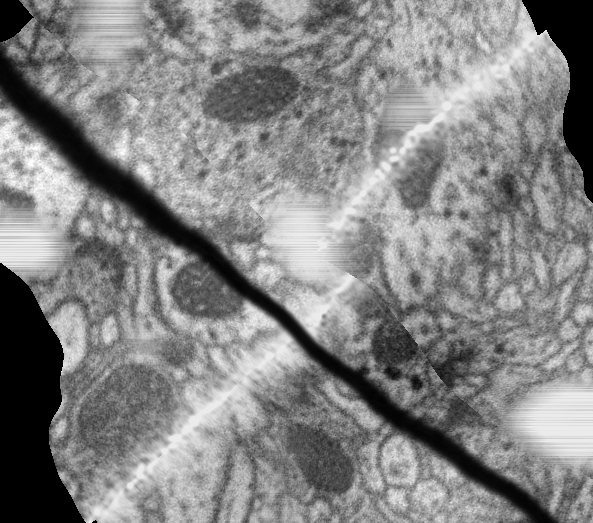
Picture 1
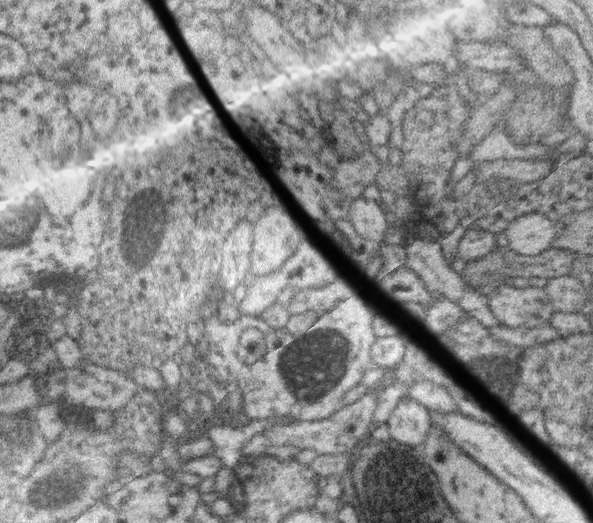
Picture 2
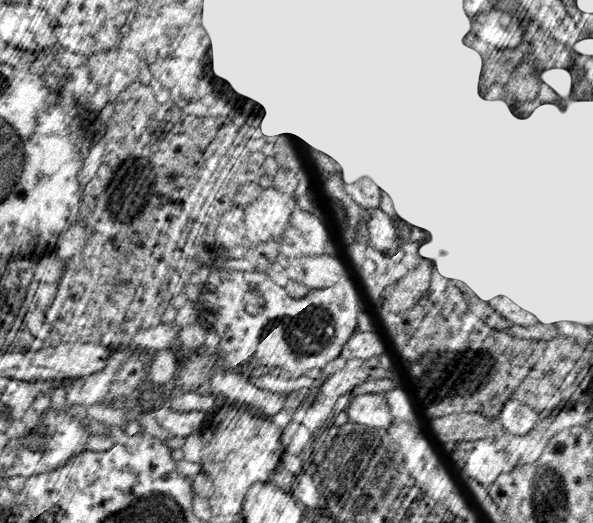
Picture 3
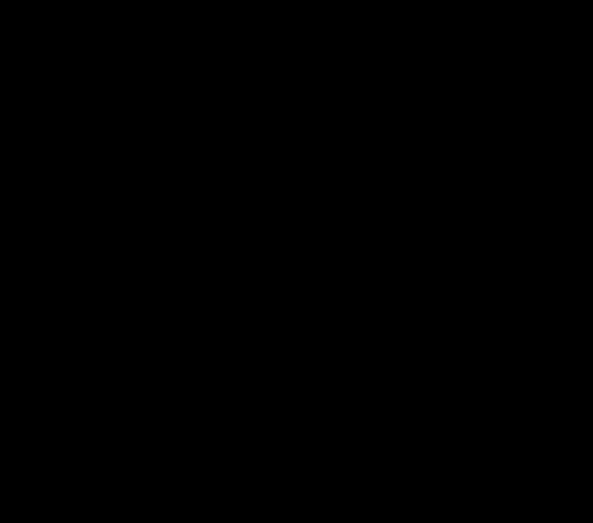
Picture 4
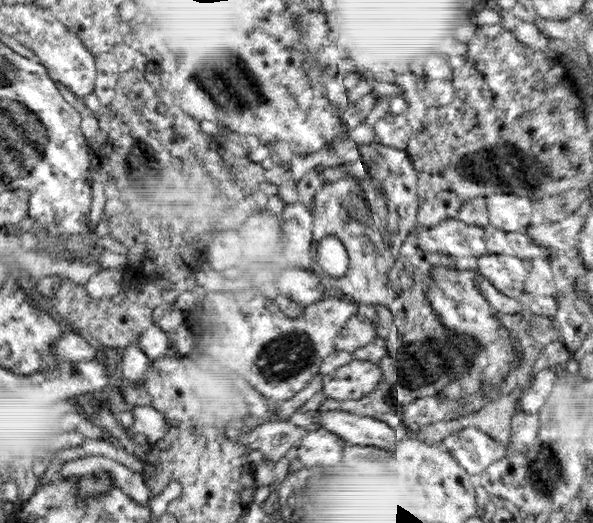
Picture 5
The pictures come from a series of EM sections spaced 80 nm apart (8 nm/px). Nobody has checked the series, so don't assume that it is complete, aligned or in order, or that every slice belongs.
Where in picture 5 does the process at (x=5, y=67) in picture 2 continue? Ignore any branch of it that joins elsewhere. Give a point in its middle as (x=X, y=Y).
(x=68, y=63)

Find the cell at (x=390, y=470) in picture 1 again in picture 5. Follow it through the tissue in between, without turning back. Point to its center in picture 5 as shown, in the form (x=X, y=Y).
(x=507, y=273)

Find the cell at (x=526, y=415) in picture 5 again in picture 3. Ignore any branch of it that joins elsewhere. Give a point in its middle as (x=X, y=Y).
(x=518, y=418)

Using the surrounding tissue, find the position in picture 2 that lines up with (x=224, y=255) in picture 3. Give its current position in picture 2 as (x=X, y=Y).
(x=223, y=298)

